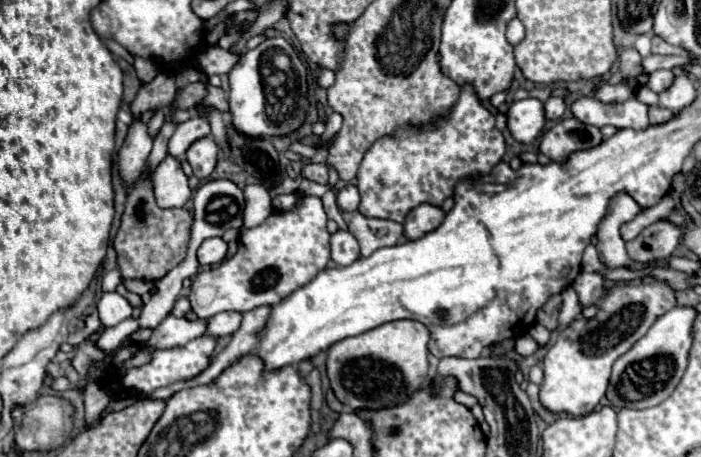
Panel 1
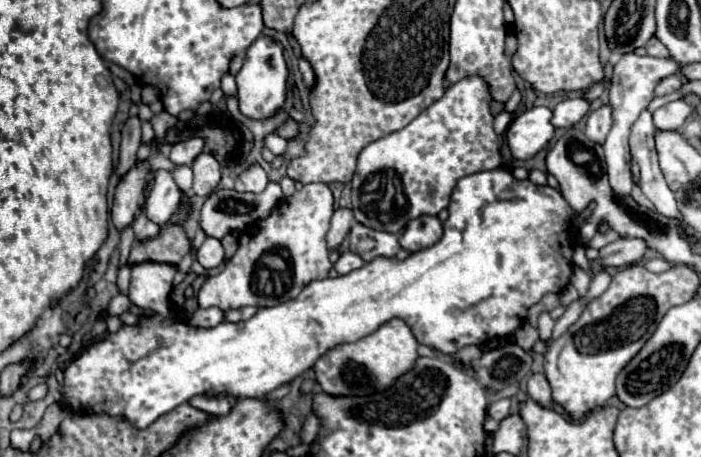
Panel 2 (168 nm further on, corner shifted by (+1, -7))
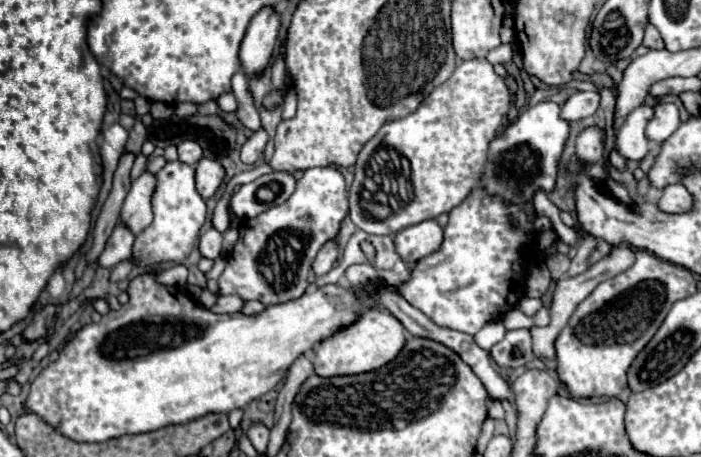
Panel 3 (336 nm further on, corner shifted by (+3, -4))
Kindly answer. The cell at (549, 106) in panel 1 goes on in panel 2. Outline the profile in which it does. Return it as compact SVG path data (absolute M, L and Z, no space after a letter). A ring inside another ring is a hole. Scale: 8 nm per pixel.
M567 98L563 102L559 102L553 110L553 118L551 124L555 128L569 128L575 122L579 122L589 110L589 102L583 98Z

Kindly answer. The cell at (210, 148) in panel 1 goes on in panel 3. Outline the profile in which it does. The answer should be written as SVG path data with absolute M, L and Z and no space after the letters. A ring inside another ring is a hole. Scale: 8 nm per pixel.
M201 159L197 163L197 191L203 199L209 199L215 195L215 191L219 189L219 185L223 183L225 179L225 169L219 161L215 159Z

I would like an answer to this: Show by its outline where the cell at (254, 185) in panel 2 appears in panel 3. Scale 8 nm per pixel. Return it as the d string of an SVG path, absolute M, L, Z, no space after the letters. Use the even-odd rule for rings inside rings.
M261 127L259 131L253 131L251 137L241 147L241 161L247 163L247 165L253 165L261 157L261 153L265 149L265 143L267 143L265 129Z

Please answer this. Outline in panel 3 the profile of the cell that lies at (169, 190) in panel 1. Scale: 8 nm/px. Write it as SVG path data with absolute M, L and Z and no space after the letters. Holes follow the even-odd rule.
M143 173L133 181L119 215L119 223L123 223L133 235L141 233L153 221L151 211L151 195L155 191L155 175Z

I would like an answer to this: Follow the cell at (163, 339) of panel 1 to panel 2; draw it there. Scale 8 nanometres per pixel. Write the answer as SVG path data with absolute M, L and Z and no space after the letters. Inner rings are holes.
M199 308L189 320L189 326L195 328L215 328L219 322L223 322L223 312L219 308Z

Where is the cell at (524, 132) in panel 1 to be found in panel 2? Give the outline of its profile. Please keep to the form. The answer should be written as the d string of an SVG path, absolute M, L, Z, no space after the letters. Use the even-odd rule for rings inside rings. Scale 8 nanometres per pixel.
M535 106L513 118L507 128L509 150L519 160L533 158L555 134L551 124L551 110Z

